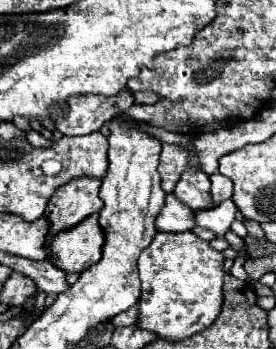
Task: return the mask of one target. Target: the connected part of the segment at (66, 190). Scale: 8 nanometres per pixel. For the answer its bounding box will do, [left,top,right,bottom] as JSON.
[45,177,103,243]

